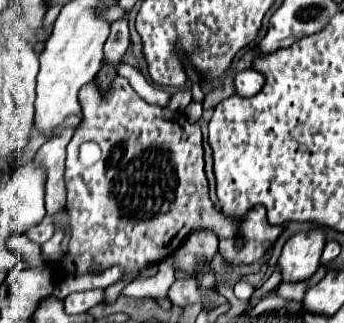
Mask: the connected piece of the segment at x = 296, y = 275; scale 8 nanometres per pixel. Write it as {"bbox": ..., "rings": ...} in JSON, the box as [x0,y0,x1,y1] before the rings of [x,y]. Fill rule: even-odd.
{"bbox":[278,233,324,283],"rings":[[[298,233],[292,235],[278,259],[278,269],[282,273],[282,283],[306,281],[320,265],[320,255],[324,247],[324,233]]]}

